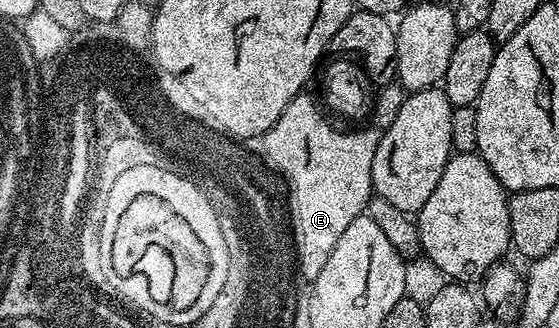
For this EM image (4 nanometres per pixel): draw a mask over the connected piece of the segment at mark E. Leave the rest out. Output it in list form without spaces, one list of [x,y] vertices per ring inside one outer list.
[[[308,92],[297,94],[287,107],[283,107],[283,115],[275,119],[275,123],[267,132],[261,134],[259,146],[265,160],[277,165],[282,177],[287,179],[289,188],[289,203],[287,222],[293,237],[293,248],[296,254],[296,264],[300,276],[312,279],[323,271],[331,251],[335,251],[335,243],[355,223],[357,217],[366,212],[373,192],[373,160],[375,151],[381,142],[381,133],[376,128],[357,129],[354,133],[344,133],[336,129],[323,114],[317,110],[317,105],[308,97]]]

